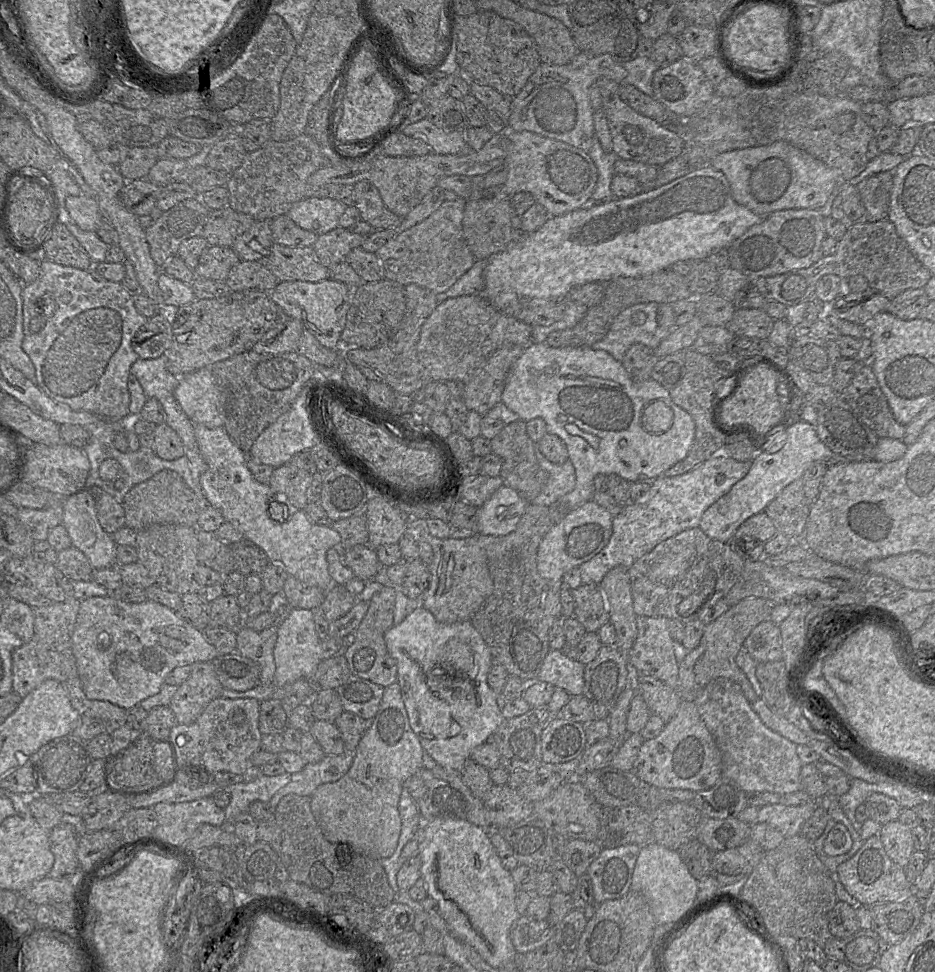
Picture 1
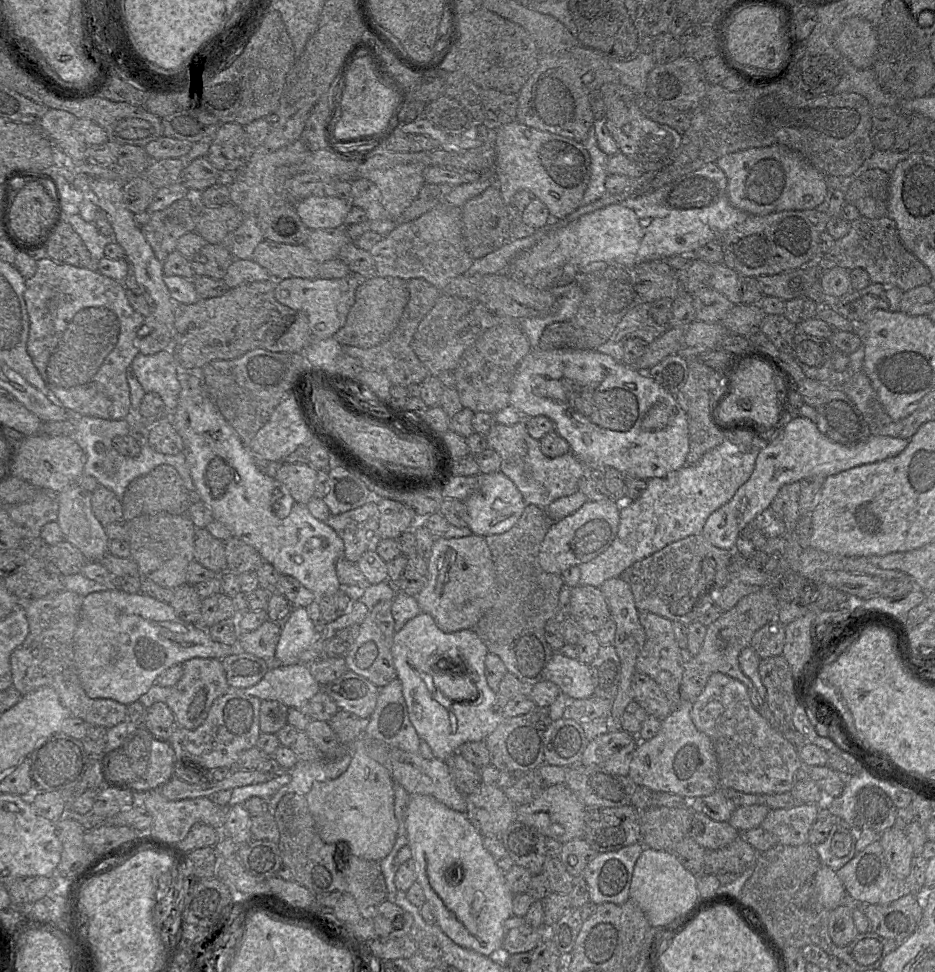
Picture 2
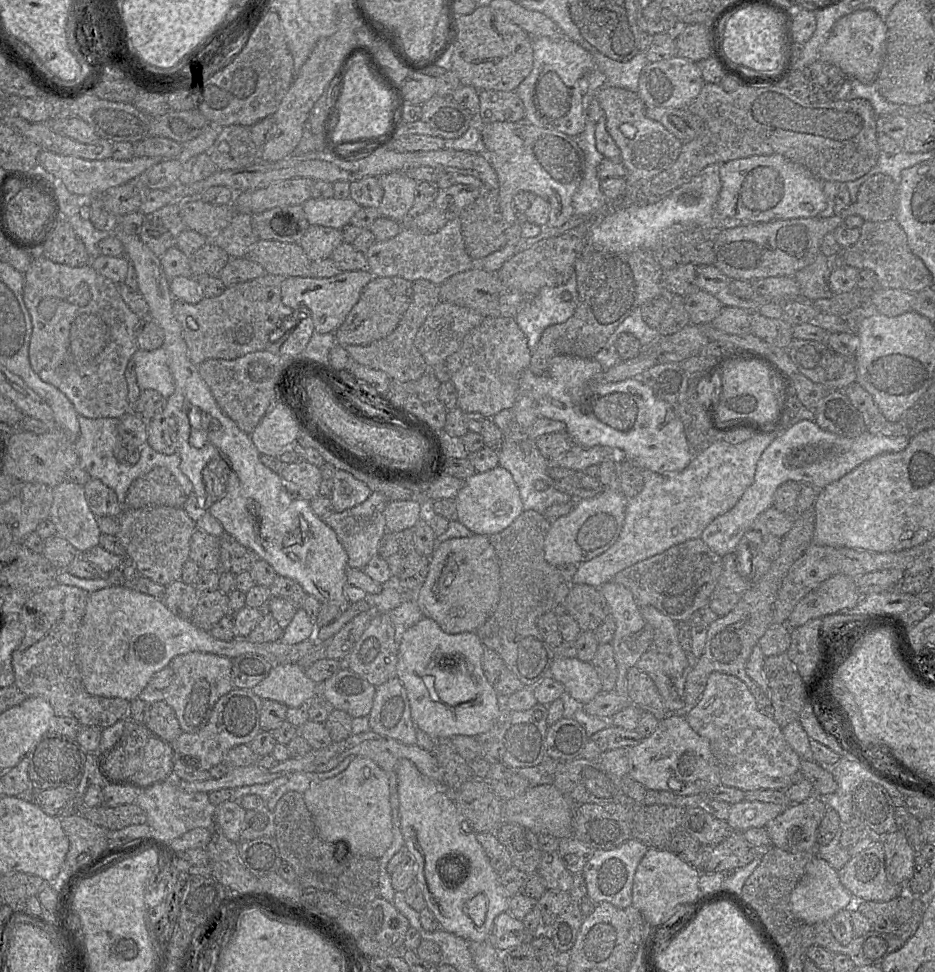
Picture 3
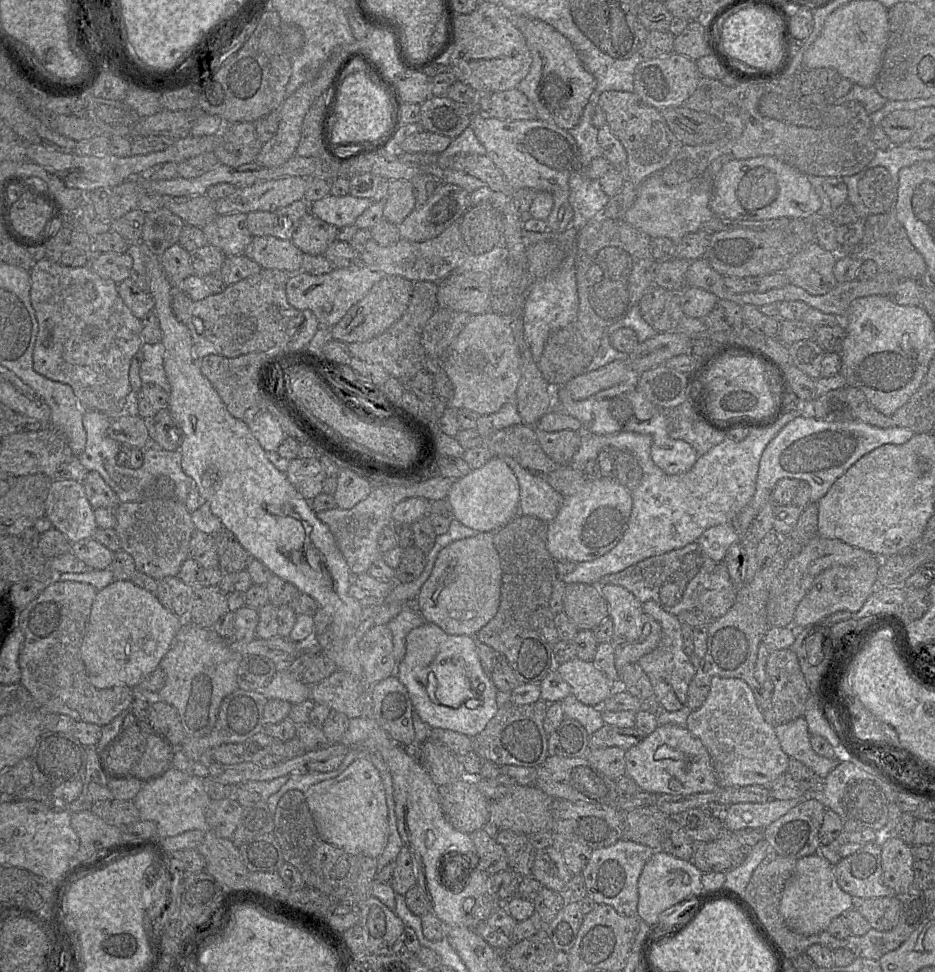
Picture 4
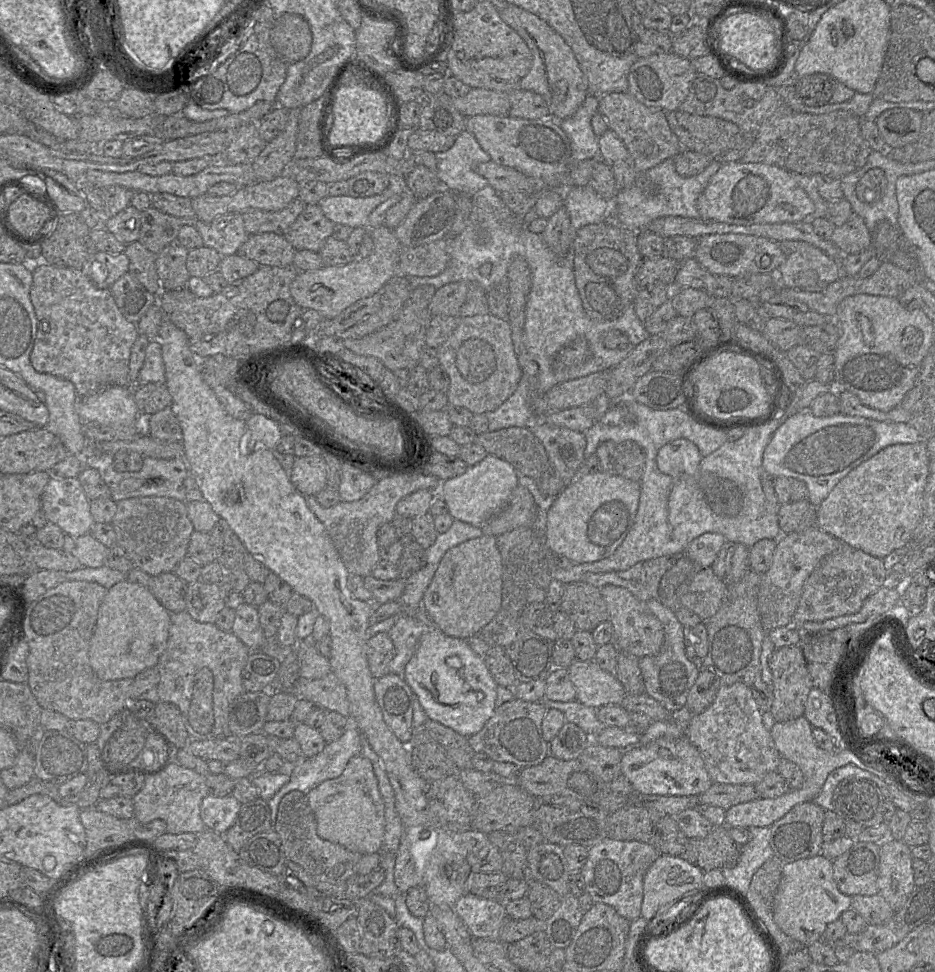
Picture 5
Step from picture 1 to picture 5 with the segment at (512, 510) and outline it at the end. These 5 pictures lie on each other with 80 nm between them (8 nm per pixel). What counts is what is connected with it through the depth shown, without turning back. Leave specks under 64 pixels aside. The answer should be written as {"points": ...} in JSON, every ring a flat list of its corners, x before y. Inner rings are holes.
{"points":[[488,454,481,462,468,467,463,474,442,481,438,495,446,502,448,513,453,519,482,527,506,507,518,485,518,474,514,467,507,461]]}

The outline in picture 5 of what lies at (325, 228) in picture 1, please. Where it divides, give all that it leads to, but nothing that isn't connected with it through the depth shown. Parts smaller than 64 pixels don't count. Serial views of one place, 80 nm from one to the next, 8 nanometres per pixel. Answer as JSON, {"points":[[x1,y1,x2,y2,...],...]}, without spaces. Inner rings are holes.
{"points":[[390,178,390,186,382,193,369,197,326,196,320,203,324,215,334,224,348,225,352,228,366,227,371,212,382,202,401,193,404,188,403,179]]}

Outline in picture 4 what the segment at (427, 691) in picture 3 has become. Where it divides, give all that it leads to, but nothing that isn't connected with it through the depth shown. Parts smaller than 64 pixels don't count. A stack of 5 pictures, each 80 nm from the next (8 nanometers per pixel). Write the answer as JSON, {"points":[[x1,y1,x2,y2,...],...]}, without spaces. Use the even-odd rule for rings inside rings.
{"points":[[425,622,408,634,405,656,398,663,395,675,406,687,415,713,431,729,450,730,473,738,485,729,500,708,497,703,498,690,479,659,476,638,466,635,449,635,432,623],[444,659,459,660,467,672,470,684,482,691,478,696,481,700,478,707,470,709,466,704,462,704,458,708,450,708,436,700,434,670,443,668]]}

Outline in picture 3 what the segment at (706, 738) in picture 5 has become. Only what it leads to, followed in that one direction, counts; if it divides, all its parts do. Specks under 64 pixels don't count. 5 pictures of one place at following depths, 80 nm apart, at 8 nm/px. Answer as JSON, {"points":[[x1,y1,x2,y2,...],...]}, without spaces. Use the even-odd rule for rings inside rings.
{"points":[[711,673,701,699,686,720,695,732,708,739,724,786,744,792,784,790,800,769,802,759,785,740,782,728,759,711,749,688,735,676]]}

